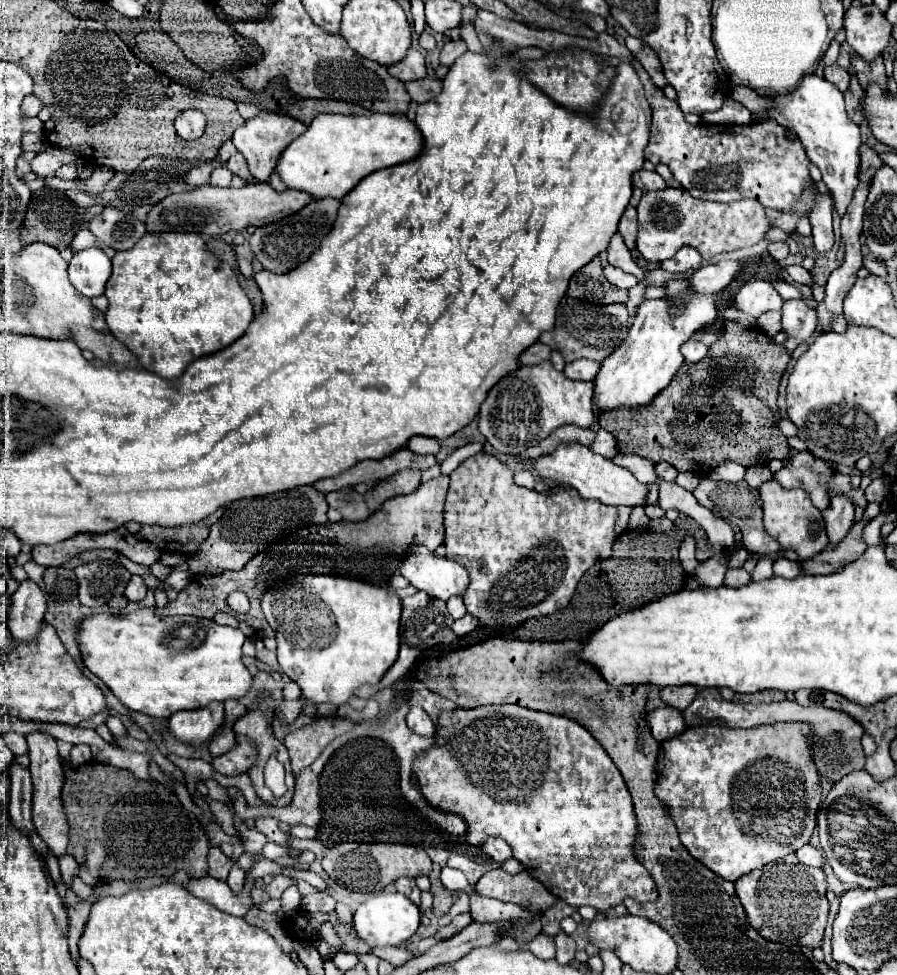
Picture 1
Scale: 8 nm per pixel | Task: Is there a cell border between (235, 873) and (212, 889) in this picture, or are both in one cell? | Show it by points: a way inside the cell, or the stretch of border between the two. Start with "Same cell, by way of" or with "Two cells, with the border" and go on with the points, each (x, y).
Two cells, with the border (226, 881), (226, 884), (228, 884), (230, 890), (236, 896), (242, 895), (242, 891), (246, 880), (246, 873)

